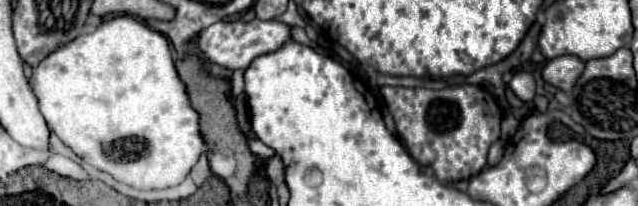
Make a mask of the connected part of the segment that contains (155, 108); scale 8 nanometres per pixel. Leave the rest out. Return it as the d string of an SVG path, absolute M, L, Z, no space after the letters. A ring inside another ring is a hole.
M115 16L105 20L95 32L81 34L77 40L53 50L49 56L45 56L45 60L41 60L41 64L37 64L37 68L33 68L29 86L39 100L47 126L67 148L71 148L87 164L137 190L161 190L177 186L189 174L205 148L199 132L199 116L191 108L185 84L177 76L169 42L165 36L161 36L161 32L153 32L133 16ZM129 138L143 138L141 154L129 156L127 150L119 148Z

